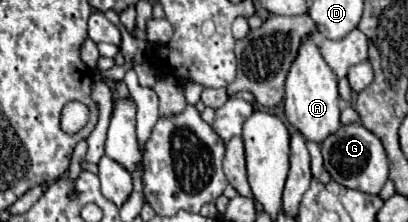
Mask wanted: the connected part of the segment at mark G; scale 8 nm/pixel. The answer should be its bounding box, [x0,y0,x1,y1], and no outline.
[320,122,388,196]

